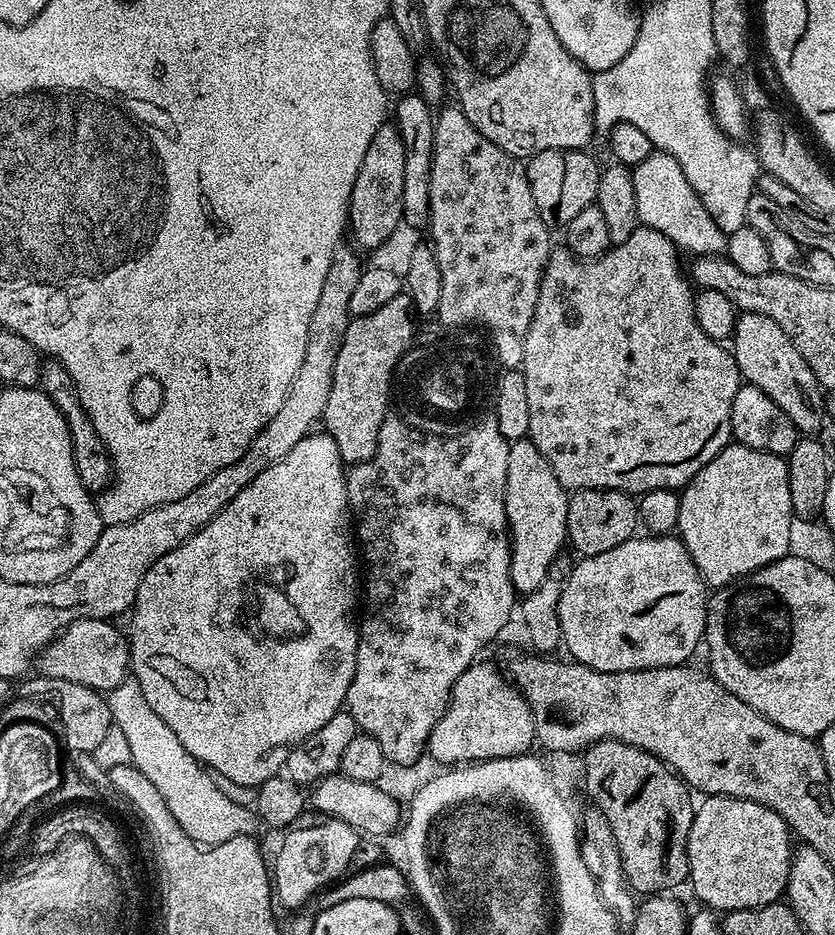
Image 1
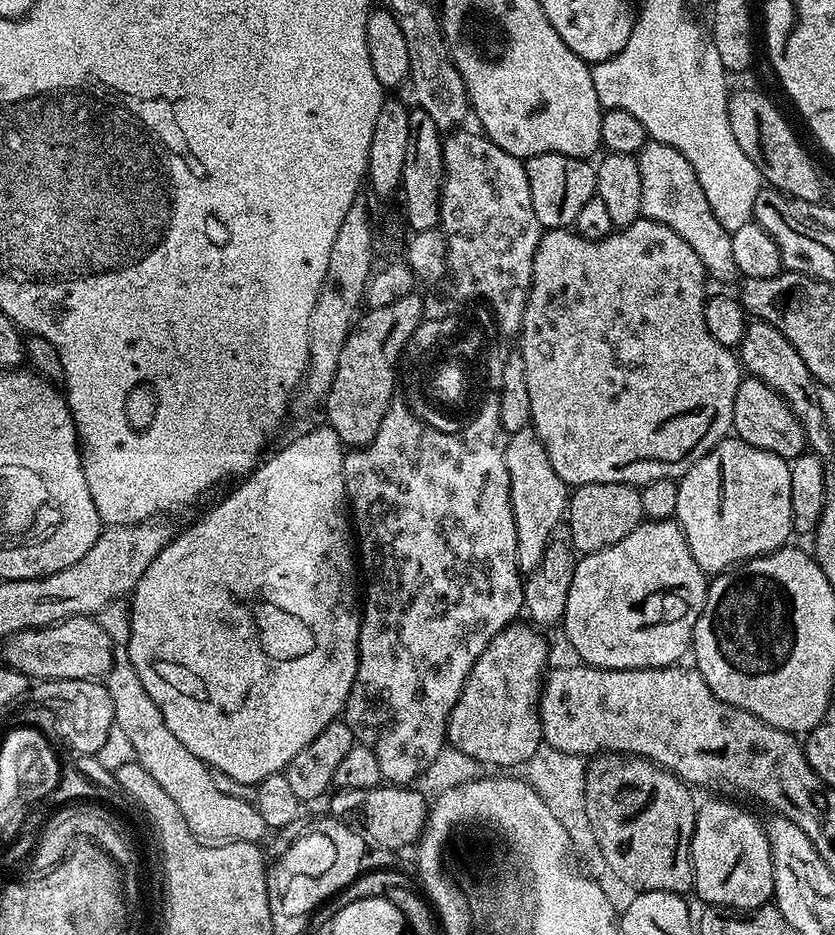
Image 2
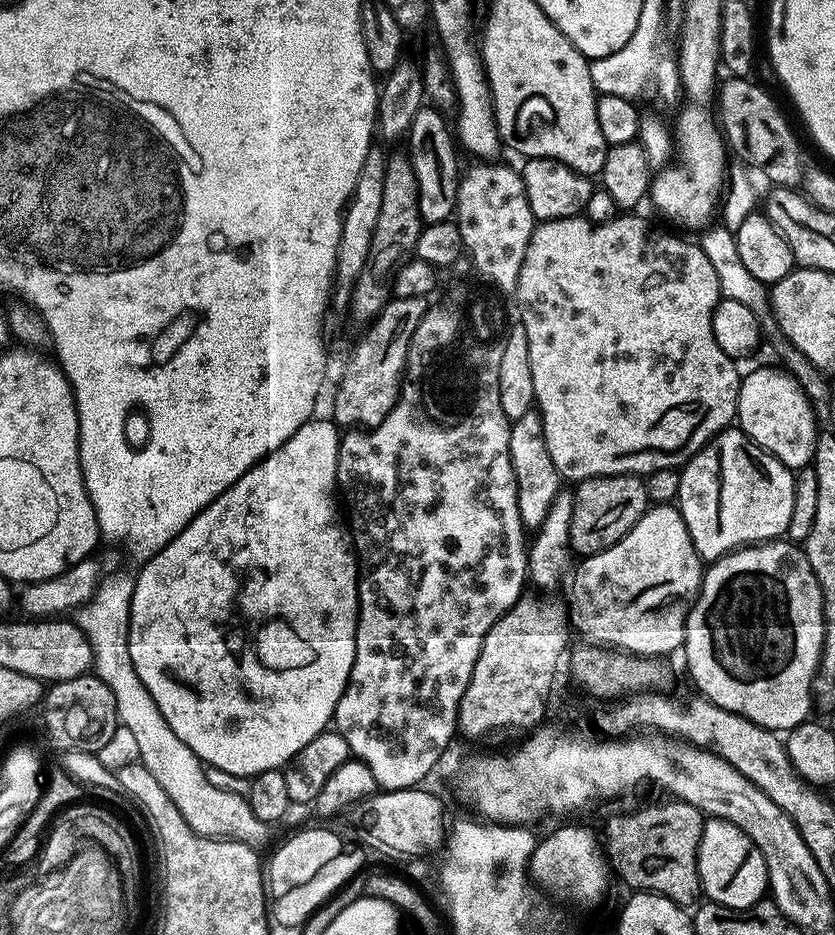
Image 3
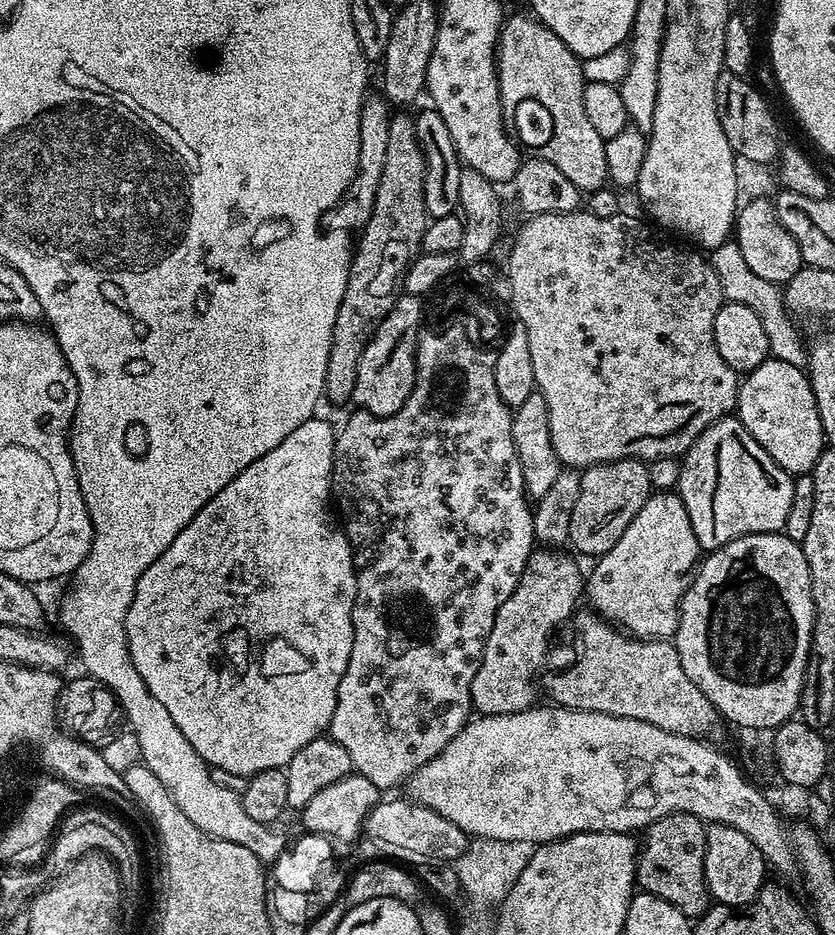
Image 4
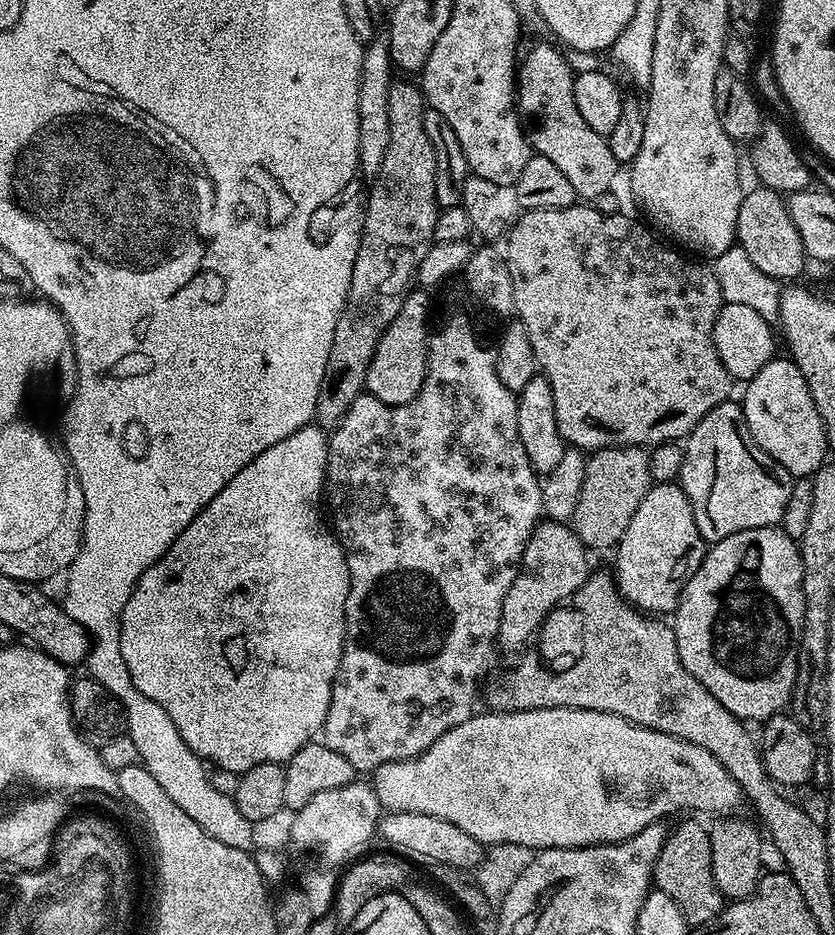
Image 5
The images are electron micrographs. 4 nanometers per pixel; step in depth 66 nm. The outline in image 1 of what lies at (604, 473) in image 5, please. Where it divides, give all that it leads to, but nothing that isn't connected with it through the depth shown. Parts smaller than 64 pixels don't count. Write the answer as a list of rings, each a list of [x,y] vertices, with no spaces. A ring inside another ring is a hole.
[[[582,488],[568,497],[566,522],[567,543],[573,544],[581,557],[606,554],[606,550],[614,550],[614,546],[632,539],[638,528],[638,504],[627,492],[613,488]]]

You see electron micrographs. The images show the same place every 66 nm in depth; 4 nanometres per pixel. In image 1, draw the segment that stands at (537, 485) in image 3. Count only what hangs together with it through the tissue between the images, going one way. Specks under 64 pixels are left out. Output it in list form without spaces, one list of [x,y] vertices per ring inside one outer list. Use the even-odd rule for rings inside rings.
[[[530,439],[514,440],[508,445],[510,463],[506,465],[506,518],[508,534],[512,541],[510,554],[510,578],[517,593],[533,592],[542,586],[552,564],[561,555],[560,547],[565,547],[568,538],[569,489],[558,482],[550,462],[542,458],[542,450],[534,446]]]

